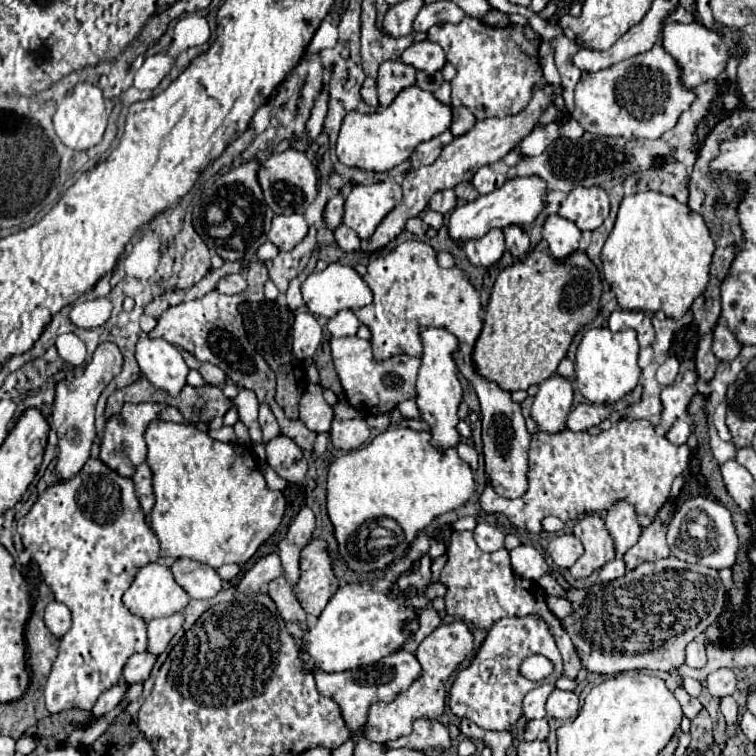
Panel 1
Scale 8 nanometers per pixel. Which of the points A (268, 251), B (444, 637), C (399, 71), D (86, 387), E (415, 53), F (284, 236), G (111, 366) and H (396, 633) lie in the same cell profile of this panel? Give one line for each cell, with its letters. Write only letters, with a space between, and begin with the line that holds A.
A
B
C
D G
E
F
H

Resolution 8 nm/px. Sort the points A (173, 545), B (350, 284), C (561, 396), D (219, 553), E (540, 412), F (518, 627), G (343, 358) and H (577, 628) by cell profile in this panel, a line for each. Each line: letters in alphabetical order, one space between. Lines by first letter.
A D
B
C E
F
G
H

